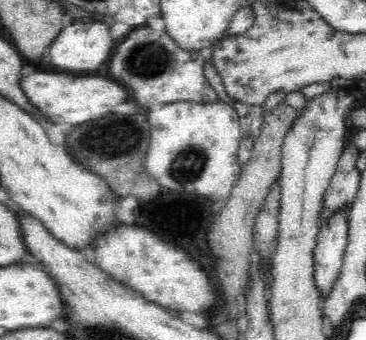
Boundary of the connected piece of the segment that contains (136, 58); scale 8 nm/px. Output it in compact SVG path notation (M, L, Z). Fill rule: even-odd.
M148 26L133 27L133 30L114 46L116 53L110 57L108 73L131 91L129 103L150 107L153 102L214 100L216 92L204 75L206 59L198 50L184 49L168 34L154 31Z

